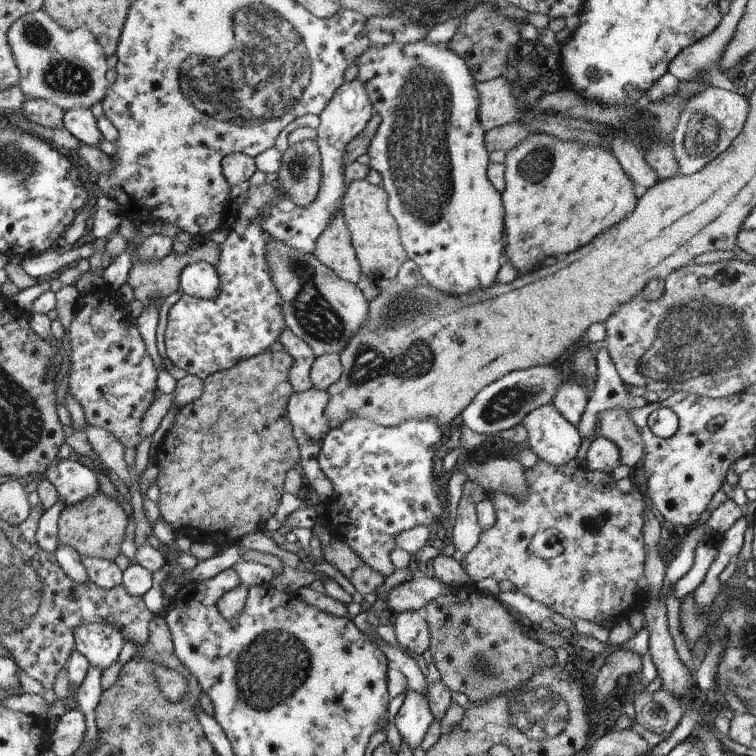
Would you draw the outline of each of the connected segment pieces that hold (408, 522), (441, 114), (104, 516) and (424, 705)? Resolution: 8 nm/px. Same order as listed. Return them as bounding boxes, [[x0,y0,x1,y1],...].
[[318,418,445,578],[354,39,505,296],[58,492,126,560],[395,689,434,750]]

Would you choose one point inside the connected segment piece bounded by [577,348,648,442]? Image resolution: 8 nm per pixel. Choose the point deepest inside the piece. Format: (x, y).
(609, 392)

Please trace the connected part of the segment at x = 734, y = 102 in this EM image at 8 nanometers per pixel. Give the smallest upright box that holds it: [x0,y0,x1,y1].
[672,87,749,176]

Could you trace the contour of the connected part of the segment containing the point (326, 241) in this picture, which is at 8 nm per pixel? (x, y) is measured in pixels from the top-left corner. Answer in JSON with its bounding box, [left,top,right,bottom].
[314,210,362,284]

